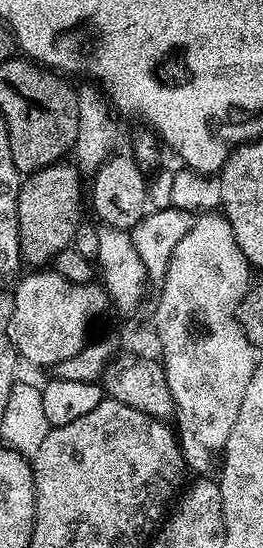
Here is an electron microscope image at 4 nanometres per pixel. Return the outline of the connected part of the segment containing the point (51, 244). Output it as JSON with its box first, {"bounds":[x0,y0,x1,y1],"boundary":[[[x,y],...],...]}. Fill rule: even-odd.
{"bounds":[17,163,85,267],"boundary":[[[52,163],[36,173],[26,174],[19,187],[17,223],[19,224],[19,251],[24,262],[31,267],[43,267],[68,248],[79,230],[79,200],[84,200],[85,189],[79,186],[81,173],[74,164]]]}

